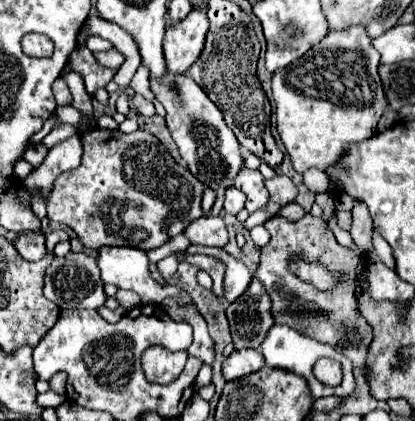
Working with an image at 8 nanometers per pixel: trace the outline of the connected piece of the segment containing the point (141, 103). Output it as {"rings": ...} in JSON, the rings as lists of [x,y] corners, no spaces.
{"rings":[[[136,95],[134,99],[132,99],[132,103],[134,103],[134,107],[140,111],[140,115],[144,115],[144,117],[152,117],[156,111],[154,111],[154,103],[152,101],[148,101],[146,97],[142,97],[142,95]]]}

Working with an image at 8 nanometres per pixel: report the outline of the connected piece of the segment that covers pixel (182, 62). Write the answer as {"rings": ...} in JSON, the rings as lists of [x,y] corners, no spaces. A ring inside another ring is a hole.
{"rings":[[[194,7],[182,21],[168,25],[164,35],[164,59],[168,71],[186,73],[186,69],[202,53],[206,31],[208,17],[200,7]]]}

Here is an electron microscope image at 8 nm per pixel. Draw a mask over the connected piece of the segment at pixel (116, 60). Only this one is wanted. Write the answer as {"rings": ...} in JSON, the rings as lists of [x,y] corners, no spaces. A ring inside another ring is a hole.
{"rings":[[[108,49],[108,51],[102,51],[102,53],[94,53],[94,57],[104,67],[116,67],[118,69],[124,63],[124,55],[118,53],[116,49]]]}

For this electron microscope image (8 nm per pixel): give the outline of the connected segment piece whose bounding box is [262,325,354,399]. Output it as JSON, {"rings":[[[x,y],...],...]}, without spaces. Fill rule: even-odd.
{"rings":[[[274,325],[274,327],[268,331],[268,337],[266,337],[264,343],[262,343],[262,355],[264,355],[264,359],[266,359],[266,365],[270,365],[270,367],[280,367],[280,369],[288,369],[288,371],[294,371],[294,373],[306,377],[314,399],[328,397],[328,395],[344,397],[344,395],[348,395],[348,393],[354,391],[352,363],[348,361],[348,357],[344,357],[342,353],[338,353],[338,351],[332,349],[330,345],[322,345],[322,343],[318,343],[318,341],[312,341],[310,337],[304,337],[302,333],[296,333],[296,331],[290,329],[288,325]],[[320,357],[330,357],[330,359],[334,359],[334,361],[338,361],[338,363],[342,365],[342,383],[340,383],[340,385],[328,387],[328,385],[320,383],[320,381],[314,377],[312,365],[314,365]]]}

